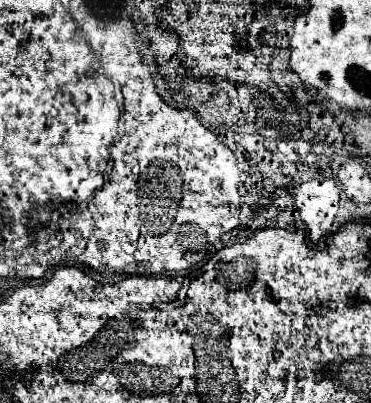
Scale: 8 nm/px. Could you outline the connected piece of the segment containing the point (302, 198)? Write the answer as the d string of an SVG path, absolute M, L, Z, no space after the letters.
M313 179L297 189L295 203L301 211L301 219L307 225L313 245L331 233L331 225L339 209L339 199L341 187L333 179Z

